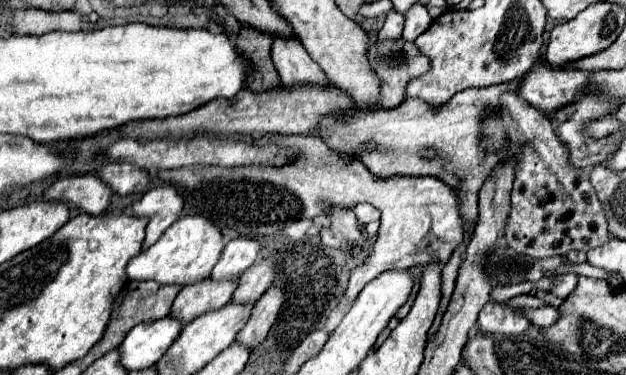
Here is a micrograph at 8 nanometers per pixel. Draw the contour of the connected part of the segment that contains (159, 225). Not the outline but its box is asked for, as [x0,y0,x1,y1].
[132,185,182,249]

